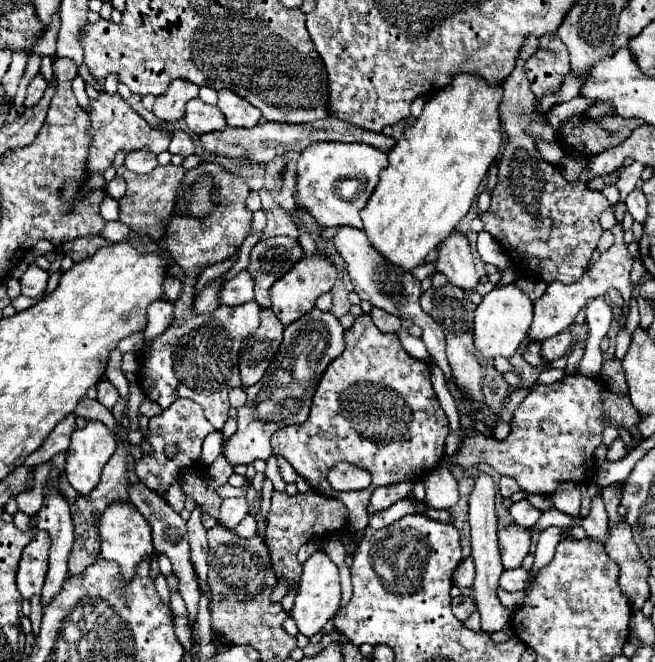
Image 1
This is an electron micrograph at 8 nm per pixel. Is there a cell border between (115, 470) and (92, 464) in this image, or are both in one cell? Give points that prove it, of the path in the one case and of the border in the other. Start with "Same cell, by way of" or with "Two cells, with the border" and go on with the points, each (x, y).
Two cells, with the border (79, 496), (89, 495), (92, 489), (98, 486), (103, 468), (112, 458), (118, 440)

